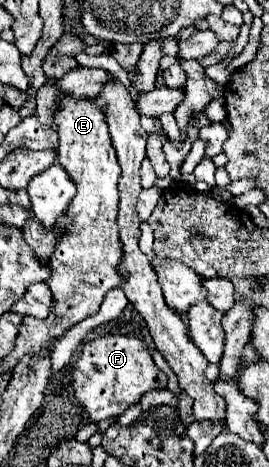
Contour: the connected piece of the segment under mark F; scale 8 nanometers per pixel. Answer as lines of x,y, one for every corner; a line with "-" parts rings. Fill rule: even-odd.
109,335
85,343
73,377
75,399
89,413
93,423
121,415
125,409
139,403
147,391
167,387
167,375
157,369
147,345
125,335

